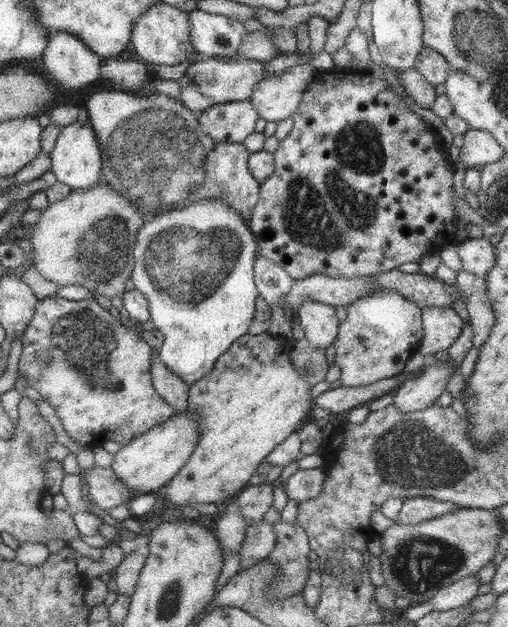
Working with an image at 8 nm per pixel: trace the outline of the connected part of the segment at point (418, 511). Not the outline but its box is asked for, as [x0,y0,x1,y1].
[394,497,461,526]

